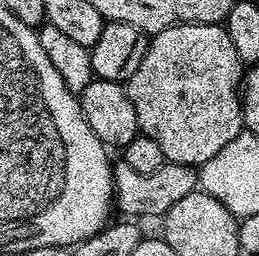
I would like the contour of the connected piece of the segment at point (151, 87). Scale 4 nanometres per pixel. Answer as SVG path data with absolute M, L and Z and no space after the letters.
M183 22L152 35L143 60L139 60L139 68L135 68L129 77L127 89L131 104L135 104L140 133L151 136L151 140L159 144L166 162L199 168L211 160L215 152L231 144L235 136L243 133L243 64L224 25L215 22Z

